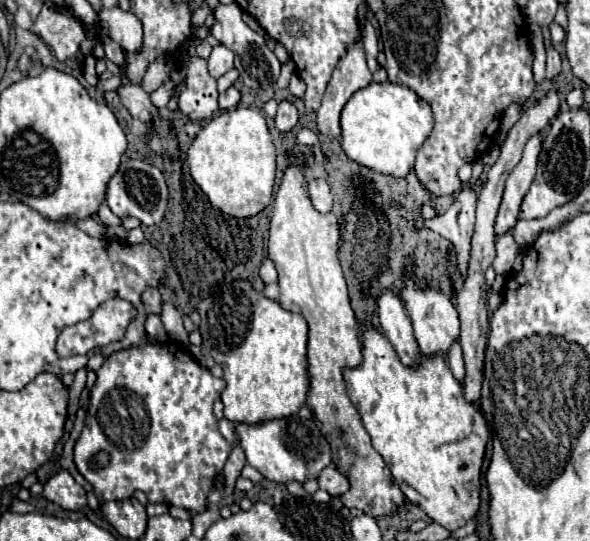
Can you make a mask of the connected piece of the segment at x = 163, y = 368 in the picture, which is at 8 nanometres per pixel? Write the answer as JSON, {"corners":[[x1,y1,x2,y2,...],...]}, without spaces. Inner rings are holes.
{"corners":[[174,341,146,343,136,349,110,355,96,373,96,383,90,389,86,407,86,425,74,447,76,467,84,479,94,485,98,501,122,501,132,497,134,491,144,491,152,503,176,505,196,513,204,511,208,505,208,487,214,477,222,473,222,467,232,451,232,445,220,435,218,421,212,413,212,405,220,399,224,387,224,379,214,377,206,367,192,359,186,347],[100,451,106,451,110,461,104,467,92,467,92,459]]}

